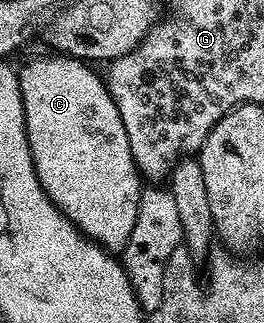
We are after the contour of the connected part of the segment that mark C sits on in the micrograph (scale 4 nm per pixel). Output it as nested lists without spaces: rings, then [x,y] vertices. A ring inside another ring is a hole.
[[[51,55],[55,57],[39,57],[36,61],[28,63],[24,69],[18,70],[19,86],[21,87],[21,99],[25,107],[25,131],[29,139],[29,151],[33,155],[33,167],[37,171],[37,179],[49,195],[49,199],[70,219],[76,227],[81,230],[85,237],[103,246],[108,251],[122,251],[126,247],[130,232],[133,231],[133,225],[137,222],[137,213],[139,207],[139,197],[142,195],[144,186],[139,185],[141,174],[135,168],[133,151],[129,147],[129,135],[125,131],[125,123],[121,123],[121,115],[117,111],[117,103],[113,103],[111,92],[107,89],[106,80],[94,73],[92,66],[85,61],[78,61],[75,57],[66,55]]]

